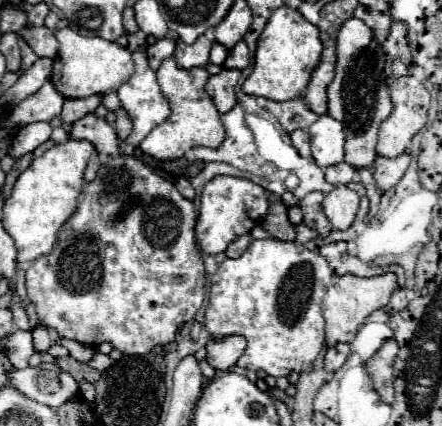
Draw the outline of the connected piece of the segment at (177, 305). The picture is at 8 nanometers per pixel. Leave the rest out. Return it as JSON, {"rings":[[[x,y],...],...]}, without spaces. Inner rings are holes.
{"rings":[[[87,113],[77,123],[73,123],[71,137],[91,141],[97,149],[101,167],[99,167],[99,173],[97,173],[95,181],[91,181],[83,187],[83,191],[77,199],[77,211],[67,219],[67,223],[59,231],[59,239],[57,239],[57,245],[55,245],[53,253],[35,259],[35,263],[27,269],[27,273],[25,273],[25,277],[27,277],[27,299],[35,305],[35,311],[39,315],[39,323],[55,329],[59,333],[59,337],[73,339],[73,341],[83,343],[87,347],[111,343],[113,349],[119,349],[123,355],[147,355],[155,345],[167,345],[167,343],[175,341],[177,331],[187,321],[191,321],[195,317],[195,313],[201,309],[203,299],[205,299],[205,267],[203,267],[203,259],[201,259],[201,253],[199,253],[199,247],[197,247],[197,241],[195,241],[195,221],[197,221],[195,207],[189,199],[185,199],[175,189],[173,183],[169,183],[161,175],[153,173],[141,161],[131,161],[127,155],[123,155],[121,149],[119,149],[119,139],[117,139],[113,127],[103,117],[97,117],[95,113]]]}

